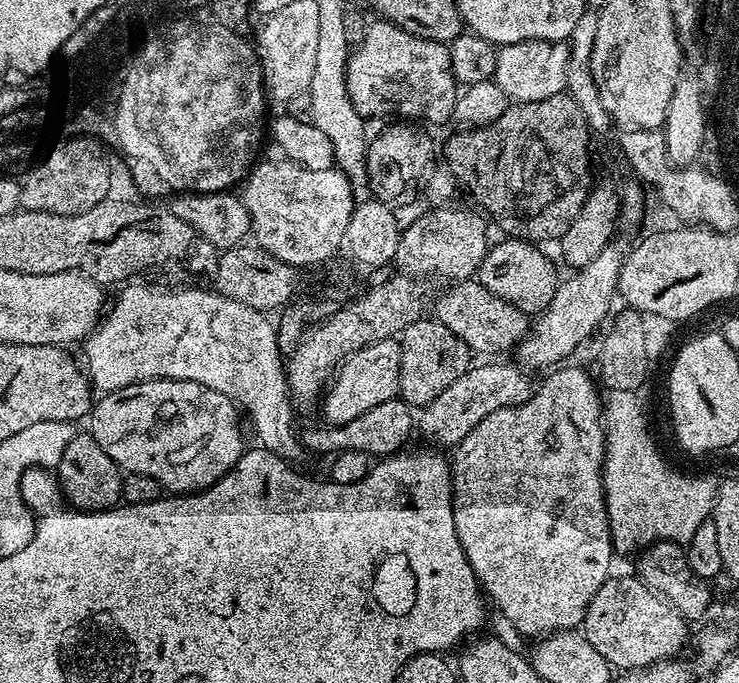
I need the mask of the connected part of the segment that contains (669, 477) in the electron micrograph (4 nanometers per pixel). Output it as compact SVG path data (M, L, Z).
M630 390L603 393L604 501L612 547L617 553L639 553L659 540L687 542L712 514L717 481L704 476L683 476L664 461L648 429L648 416L639 395Z

